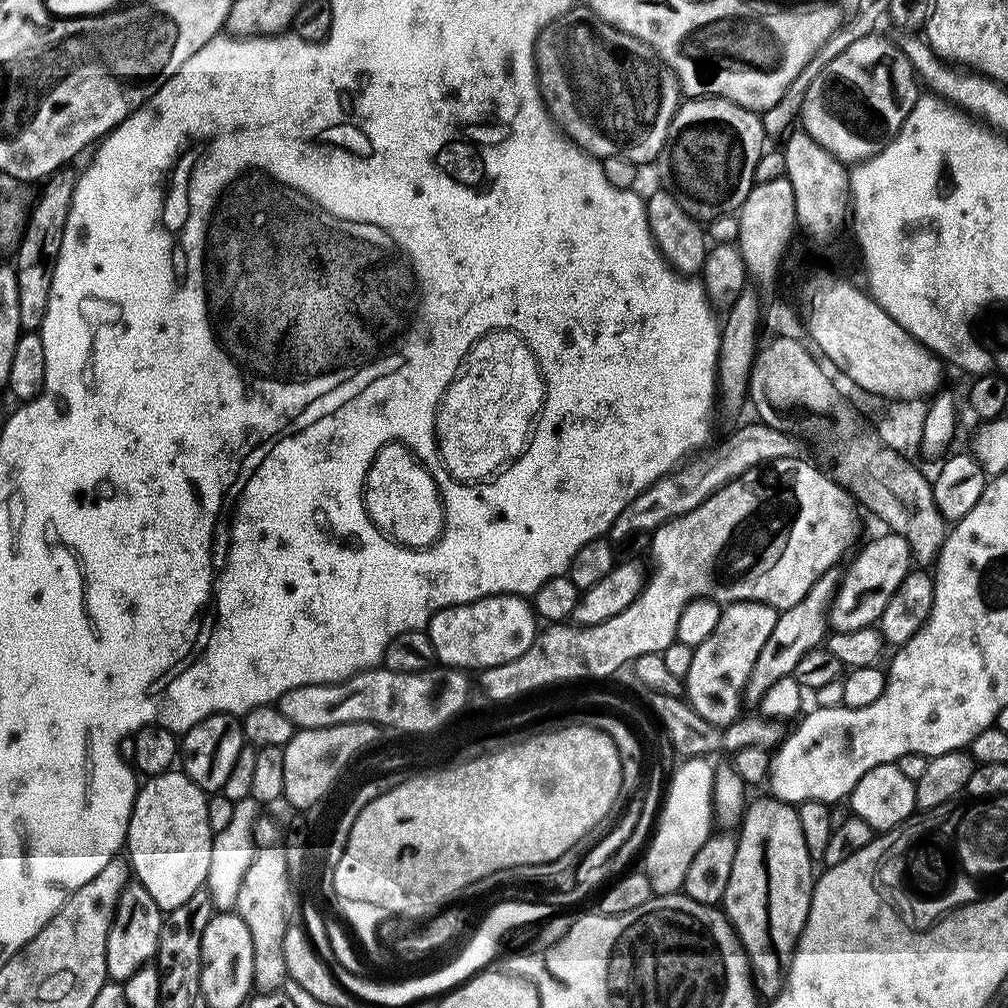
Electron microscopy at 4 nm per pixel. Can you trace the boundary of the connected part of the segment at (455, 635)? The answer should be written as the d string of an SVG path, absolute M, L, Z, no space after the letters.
M501 594L499 596L483 596L481 600L475 600L469 604L458 604L455 608L443 608L441 612L435 612L432 621L426 629L430 642L434 642L437 661L441 665L457 670L483 670L493 668L499 664L510 662L526 650L536 641L538 635L538 617L533 605L525 597L515 594Z

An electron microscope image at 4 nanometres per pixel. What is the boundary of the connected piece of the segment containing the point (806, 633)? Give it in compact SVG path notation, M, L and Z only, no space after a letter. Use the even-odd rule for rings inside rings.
M835 571L822 574L818 582L805 594L794 606L783 609L776 617L774 630L770 630L770 638L766 638L766 646L758 658L754 658L754 670L750 670L750 678L744 687L742 697L745 705L759 705L760 700L778 682L778 678L786 678L793 675L802 660L802 654L806 654L811 648L821 647L825 643L826 633L829 631L829 607L836 595L838 587L838 576ZM825 631L825 632L824 632Z

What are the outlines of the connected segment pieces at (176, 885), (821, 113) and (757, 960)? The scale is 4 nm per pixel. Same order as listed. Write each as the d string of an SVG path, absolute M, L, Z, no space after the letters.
M180 770L147 777L139 785L128 823L126 859L135 879L165 913L197 899L196 891L207 882L214 835L206 822L207 805L208 796Z
M878 35L858 38L826 65L806 90L799 113L799 119L804 120L803 131L848 166L878 155L902 130L910 110L914 110L922 95L903 47L895 48Z
M765 794L761 800L756 800L747 805L744 810L744 818L740 822L738 829L738 839L736 840L736 857L734 858L734 866L730 870L730 882L726 886L726 894L722 901L722 911L731 922L732 927L736 929L736 935L739 936L741 944L748 954L749 961L755 975L758 977L758 988L761 993L775 993L782 984L782 964L780 968L780 956L784 962L791 961L792 953L796 950L796 944L800 940L802 930L808 921L810 914L810 902L812 901L812 890L814 887L814 872L812 876L812 864L814 857L806 850L806 838L802 838L802 826L798 823L798 814L793 805L785 804L783 800L773 798L771 795Z

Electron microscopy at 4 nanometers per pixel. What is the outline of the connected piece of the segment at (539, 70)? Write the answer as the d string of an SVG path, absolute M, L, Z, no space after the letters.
M583 6L577 7L564 16L556 17L540 31L540 37L536 39L536 82L540 85L540 95L543 96L544 105L548 108L548 114L552 117L557 129L563 132L569 140L573 140L577 148L583 148L589 156L597 158L621 156L634 162L637 166L644 166L644 164L650 163L655 156L657 159L663 153L672 115L676 113L682 100L682 93L676 83L675 76L660 63L650 46L646 46L638 38L634 38L614 26L610 26L605 20L599 20L594 13L589 12Z

